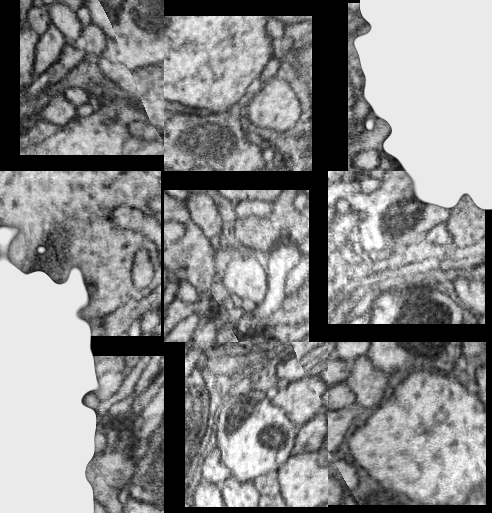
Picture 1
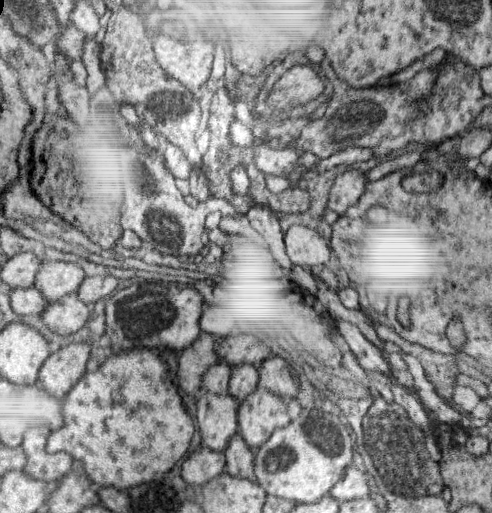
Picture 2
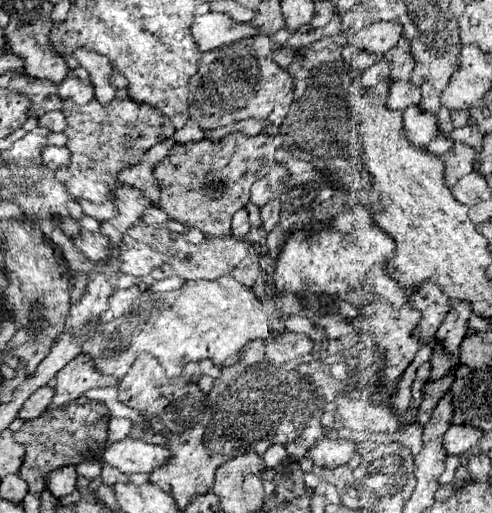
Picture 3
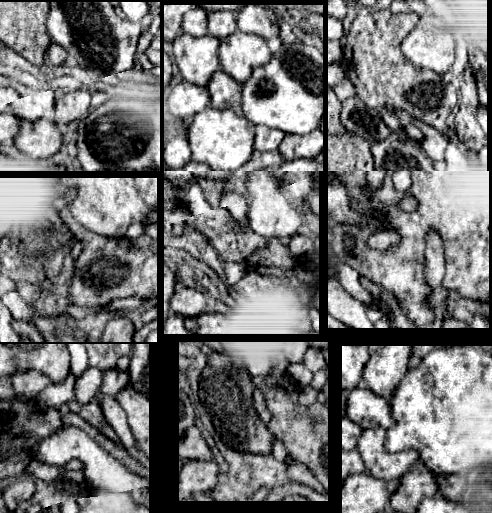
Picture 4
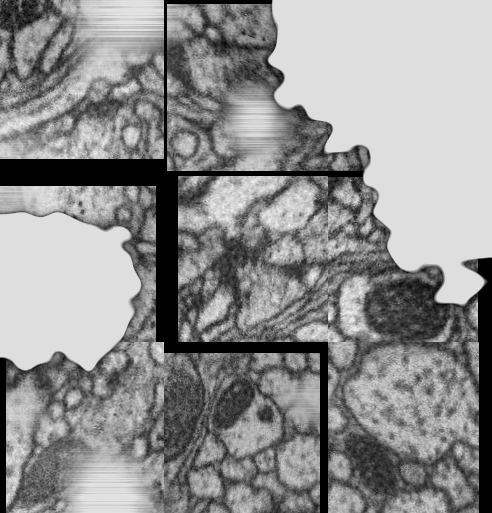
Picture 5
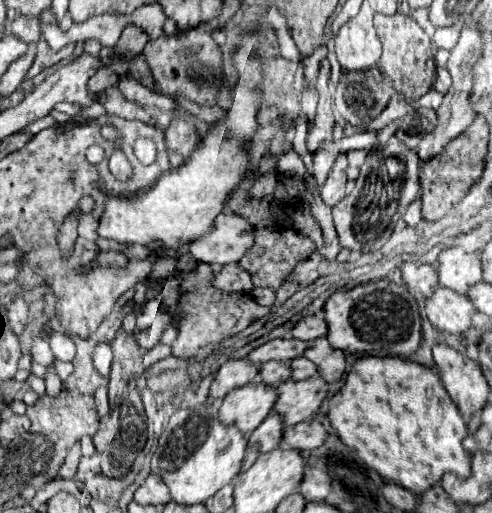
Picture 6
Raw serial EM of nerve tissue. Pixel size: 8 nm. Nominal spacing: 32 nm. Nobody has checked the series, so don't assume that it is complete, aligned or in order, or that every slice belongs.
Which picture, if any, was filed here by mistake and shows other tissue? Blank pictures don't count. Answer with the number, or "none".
3

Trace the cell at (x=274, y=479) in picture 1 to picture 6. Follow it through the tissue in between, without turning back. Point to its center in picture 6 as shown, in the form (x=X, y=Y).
(x=220, y=501)

